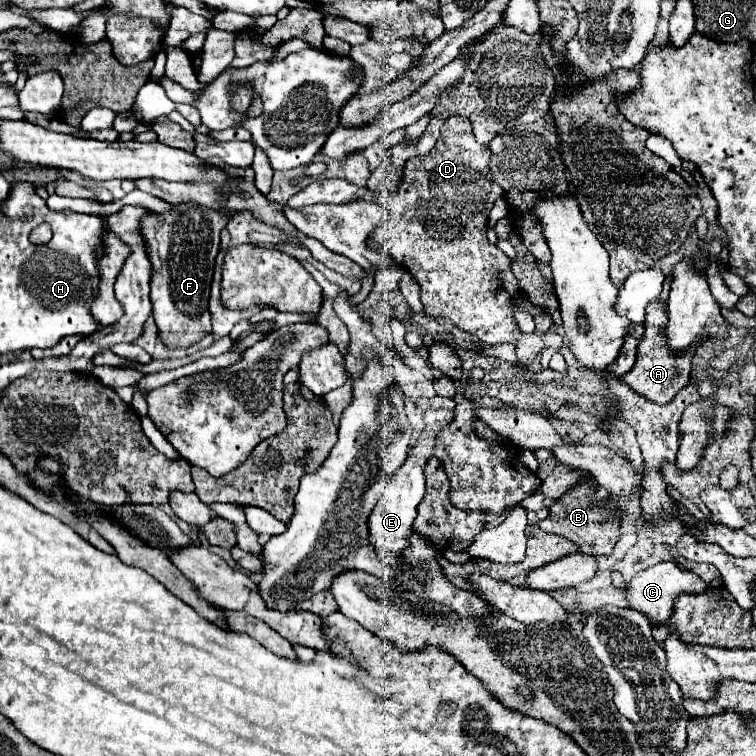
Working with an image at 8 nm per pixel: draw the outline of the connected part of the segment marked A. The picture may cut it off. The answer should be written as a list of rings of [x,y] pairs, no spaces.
[[[656,300],[654,304],[650,304],[646,308],[646,322],[644,322],[646,332],[638,344],[636,364],[630,372],[626,372],[622,376],[622,382],[626,382],[636,394],[640,394],[660,406],[668,404],[678,394],[678,390],[682,390],[690,382],[690,360],[694,354],[694,350],[686,350],[684,354],[674,354],[666,346],[664,328],[666,328],[666,306]]]

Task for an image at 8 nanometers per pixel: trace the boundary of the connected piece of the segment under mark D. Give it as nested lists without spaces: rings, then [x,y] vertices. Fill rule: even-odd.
[[[454,116],[444,122],[436,146],[428,154],[416,156],[404,166],[404,182],[398,194],[390,198],[384,208],[384,212],[390,214],[390,228],[394,230],[394,238],[390,238],[390,258],[410,272],[420,284],[420,302],[424,304],[424,310],[432,316],[448,318],[454,326],[478,336],[480,340],[500,344],[522,338],[514,320],[516,306],[524,308],[532,316],[546,314],[544,308],[532,306],[528,300],[520,298],[518,280],[510,270],[510,258],[486,238],[490,208],[502,194],[504,190],[490,174],[490,150],[476,142],[468,118]]]

